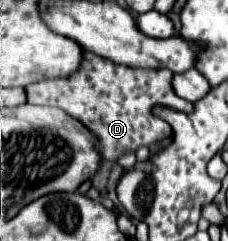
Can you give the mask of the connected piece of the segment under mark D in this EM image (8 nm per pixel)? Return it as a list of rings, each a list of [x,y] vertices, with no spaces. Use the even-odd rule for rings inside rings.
[[[85,53],[81,67],[73,75],[31,83],[25,87],[25,91],[31,105],[59,107],[87,125],[87,129],[91,129],[99,141],[99,151],[103,153],[105,165],[109,165],[109,161],[115,163],[127,151],[135,153],[143,145],[149,147],[151,143],[171,137],[173,129],[169,123],[151,115],[151,107],[155,103],[169,105],[185,113],[193,111],[193,103],[175,95],[171,79],[173,75],[167,73],[167,69],[159,69],[159,73],[151,73],[151,69],[127,69],[95,53]],[[109,97],[119,101],[109,101]]]

